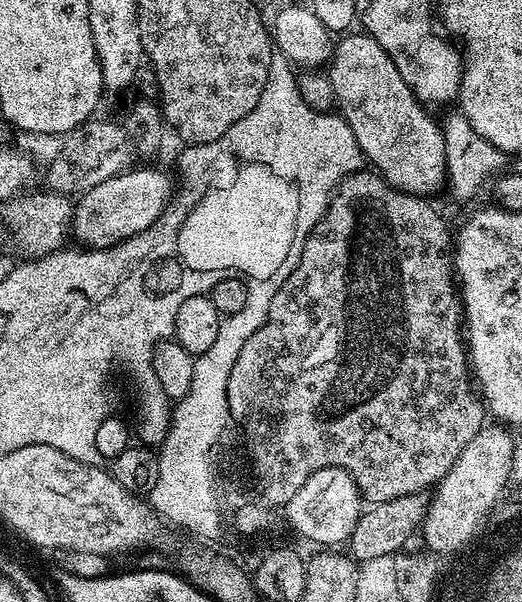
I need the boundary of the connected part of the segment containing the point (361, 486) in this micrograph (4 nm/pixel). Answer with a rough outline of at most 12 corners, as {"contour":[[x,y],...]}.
{"contour":[[345,177],[244,357],[366,503],[484,427],[452,229]]}

